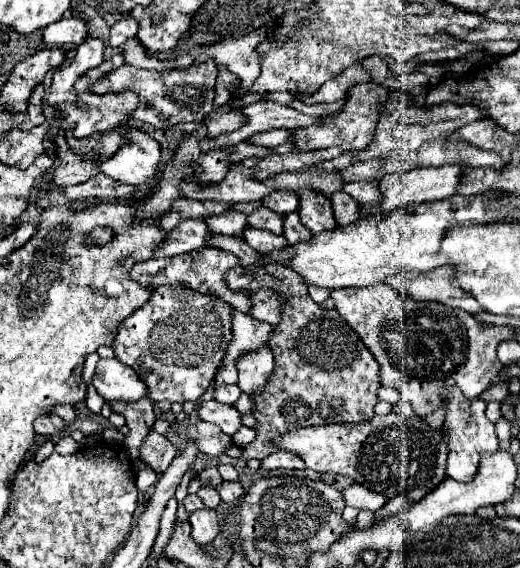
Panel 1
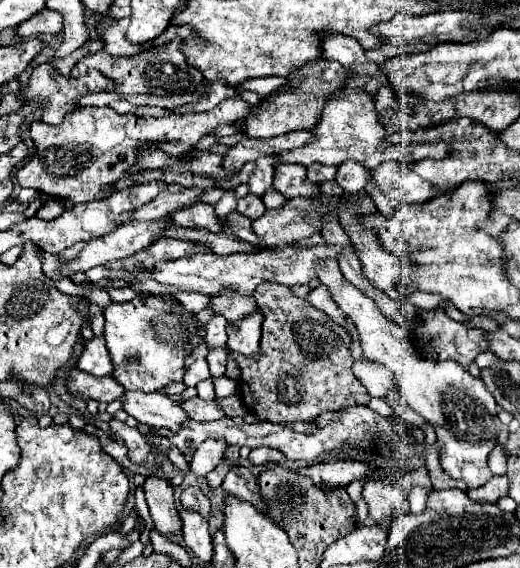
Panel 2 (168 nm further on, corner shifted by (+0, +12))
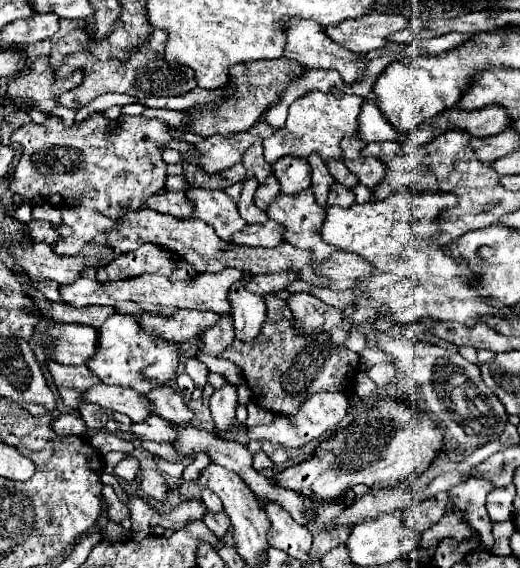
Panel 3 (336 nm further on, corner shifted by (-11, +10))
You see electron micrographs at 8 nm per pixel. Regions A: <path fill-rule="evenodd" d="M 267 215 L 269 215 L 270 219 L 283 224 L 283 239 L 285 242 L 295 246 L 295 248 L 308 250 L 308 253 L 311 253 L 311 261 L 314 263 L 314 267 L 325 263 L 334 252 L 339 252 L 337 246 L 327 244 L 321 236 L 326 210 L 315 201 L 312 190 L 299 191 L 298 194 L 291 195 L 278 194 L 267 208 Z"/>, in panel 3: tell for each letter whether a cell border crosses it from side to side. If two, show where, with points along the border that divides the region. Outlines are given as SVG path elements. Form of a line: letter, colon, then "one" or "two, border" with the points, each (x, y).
A: one

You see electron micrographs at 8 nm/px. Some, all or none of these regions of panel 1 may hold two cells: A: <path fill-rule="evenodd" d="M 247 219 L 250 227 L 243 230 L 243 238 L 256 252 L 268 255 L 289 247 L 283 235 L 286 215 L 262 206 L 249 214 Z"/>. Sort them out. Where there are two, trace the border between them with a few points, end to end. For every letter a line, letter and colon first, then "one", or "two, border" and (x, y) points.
A: two, border (250, 227), (266, 230), (282, 235)

